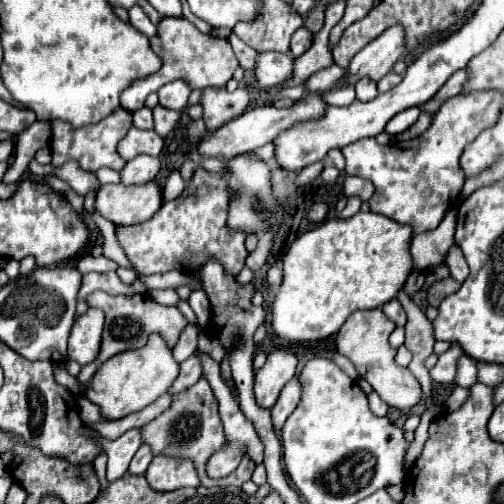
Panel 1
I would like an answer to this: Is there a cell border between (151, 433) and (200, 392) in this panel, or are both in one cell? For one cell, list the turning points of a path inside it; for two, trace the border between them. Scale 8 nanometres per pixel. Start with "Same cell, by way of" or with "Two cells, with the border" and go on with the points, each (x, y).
Same cell, by way of (193, 390)

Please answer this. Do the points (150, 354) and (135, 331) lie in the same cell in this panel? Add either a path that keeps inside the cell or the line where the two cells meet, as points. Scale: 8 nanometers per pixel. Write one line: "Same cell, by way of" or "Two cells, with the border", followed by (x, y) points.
Two cells, with the border (107, 360), (112, 358), (112, 356), (126, 352), (126, 350), (143, 348), (148, 343), (149, 337), (152, 334), (162, 335), (166, 344), (172, 349)

